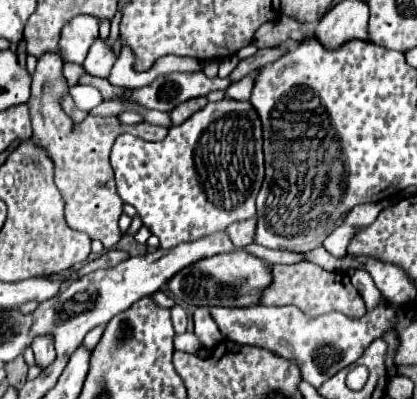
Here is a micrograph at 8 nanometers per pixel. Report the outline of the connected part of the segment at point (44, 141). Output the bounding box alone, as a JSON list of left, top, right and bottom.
[28,55,168,249]

